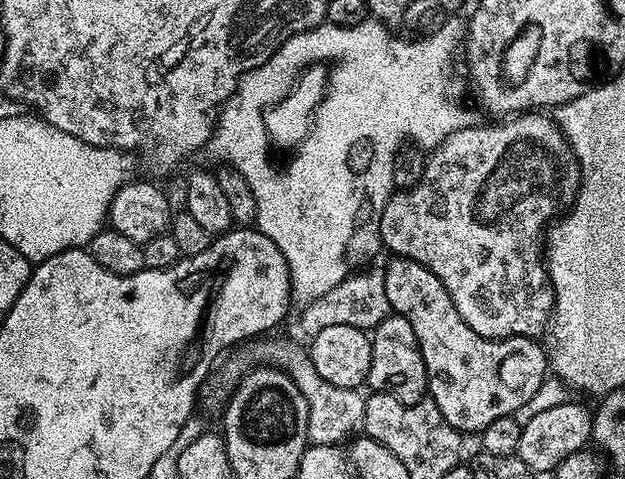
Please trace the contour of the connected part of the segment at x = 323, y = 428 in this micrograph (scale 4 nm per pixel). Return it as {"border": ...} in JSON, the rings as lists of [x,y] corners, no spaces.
{"border":[[[271,335],[266,339],[254,342],[251,353],[259,357],[258,364],[263,367],[274,367],[290,375],[293,383],[305,395],[305,403],[309,407],[309,423],[307,424],[307,440],[311,445],[338,445],[363,433],[365,419],[365,397],[359,389],[333,387],[333,383],[325,383],[321,375],[317,375],[317,367],[313,367],[310,352],[303,349],[295,341],[286,341],[283,337]]]}

